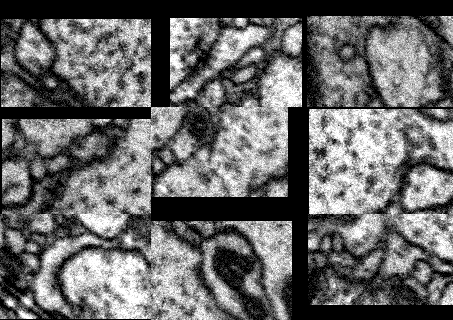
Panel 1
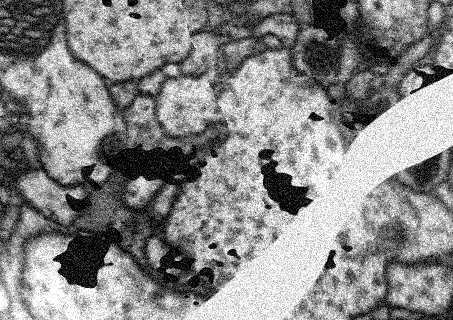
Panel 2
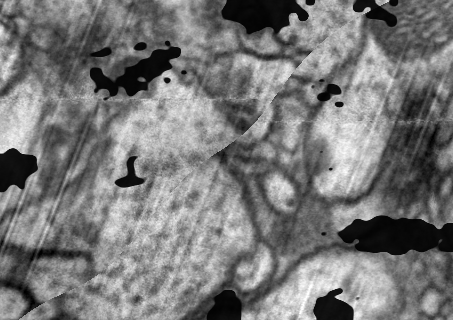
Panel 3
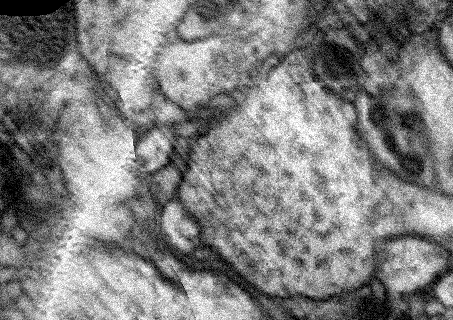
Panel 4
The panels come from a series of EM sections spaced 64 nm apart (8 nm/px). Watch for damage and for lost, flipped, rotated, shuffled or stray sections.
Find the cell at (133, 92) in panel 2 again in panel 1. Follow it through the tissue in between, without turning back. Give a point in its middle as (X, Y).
(424, 271)

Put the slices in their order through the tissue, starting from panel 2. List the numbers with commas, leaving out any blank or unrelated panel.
2, 3, 4, 1

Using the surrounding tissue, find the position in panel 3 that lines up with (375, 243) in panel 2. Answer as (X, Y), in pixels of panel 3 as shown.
(100, 239)

